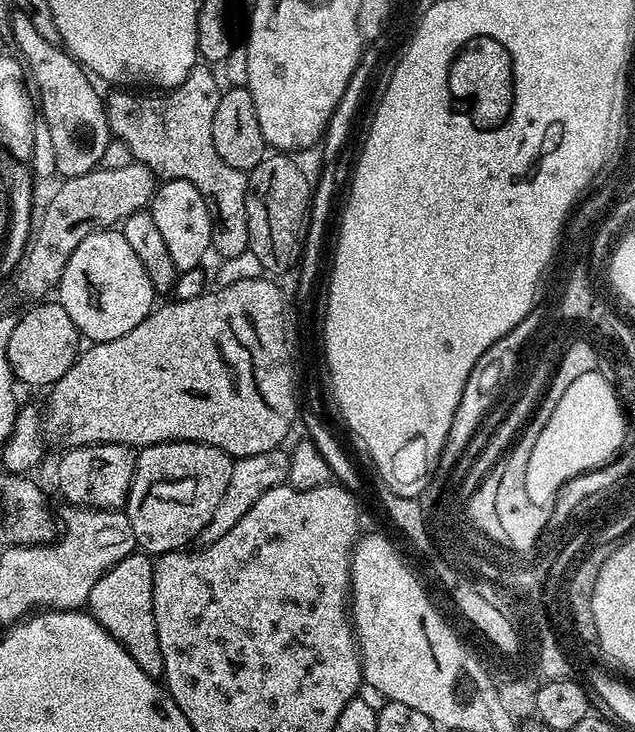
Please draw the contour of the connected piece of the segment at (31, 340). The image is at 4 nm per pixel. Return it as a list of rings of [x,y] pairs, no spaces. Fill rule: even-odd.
[[[36,302],[23,317],[17,319],[14,334],[10,334],[8,357],[12,374],[21,385],[33,384],[36,388],[47,389],[56,384],[70,370],[82,351],[82,337],[59,302]]]

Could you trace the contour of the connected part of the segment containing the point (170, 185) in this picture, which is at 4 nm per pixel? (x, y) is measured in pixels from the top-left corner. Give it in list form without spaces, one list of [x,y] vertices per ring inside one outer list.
[[[165,180],[152,196],[150,211],[158,234],[162,234],[166,242],[166,250],[170,250],[170,258],[174,258],[176,269],[201,267],[205,263],[204,255],[209,255],[212,246],[210,210],[202,194],[185,180]]]

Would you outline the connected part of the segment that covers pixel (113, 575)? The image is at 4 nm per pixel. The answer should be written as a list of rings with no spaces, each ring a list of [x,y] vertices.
[[[137,550],[132,555],[122,558],[90,590],[86,611],[102,625],[146,670],[146,674],[157,678],[163,677],[162,646],[158,646],[158,626],[154,622],[154,574],[153,557]]]

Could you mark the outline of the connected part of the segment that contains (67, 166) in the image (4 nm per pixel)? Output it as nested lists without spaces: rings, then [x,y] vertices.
[[[18,11],[11,13],[12,39],[15,51],[22,57],[31,79],[36,79],[34,92],[38,97],[38,108],[46,126],[50,126],[50,138],[54,141],[56,170],[61,177],[81,176],[100,167],[102,154],[113,140],[108,125],[108,110],[105,97],[96,93],[93,77],[79,64],[71,52],[60,44],[51,44],[38,34],[38,29]]]

